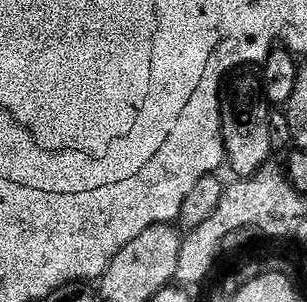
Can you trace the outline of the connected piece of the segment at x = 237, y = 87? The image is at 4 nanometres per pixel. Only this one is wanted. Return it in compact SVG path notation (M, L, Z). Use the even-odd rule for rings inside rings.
M237 79L233 84L231 83L224 88L221 97L221 136L225 142L225 158L227 160L227 167L234 171L234 176L250 177L256 174L271 159L271 155L269 155L269 146L273 143L273 135L269 132L271 104L265 98L262 84L258 80L256 83L253 79Z

